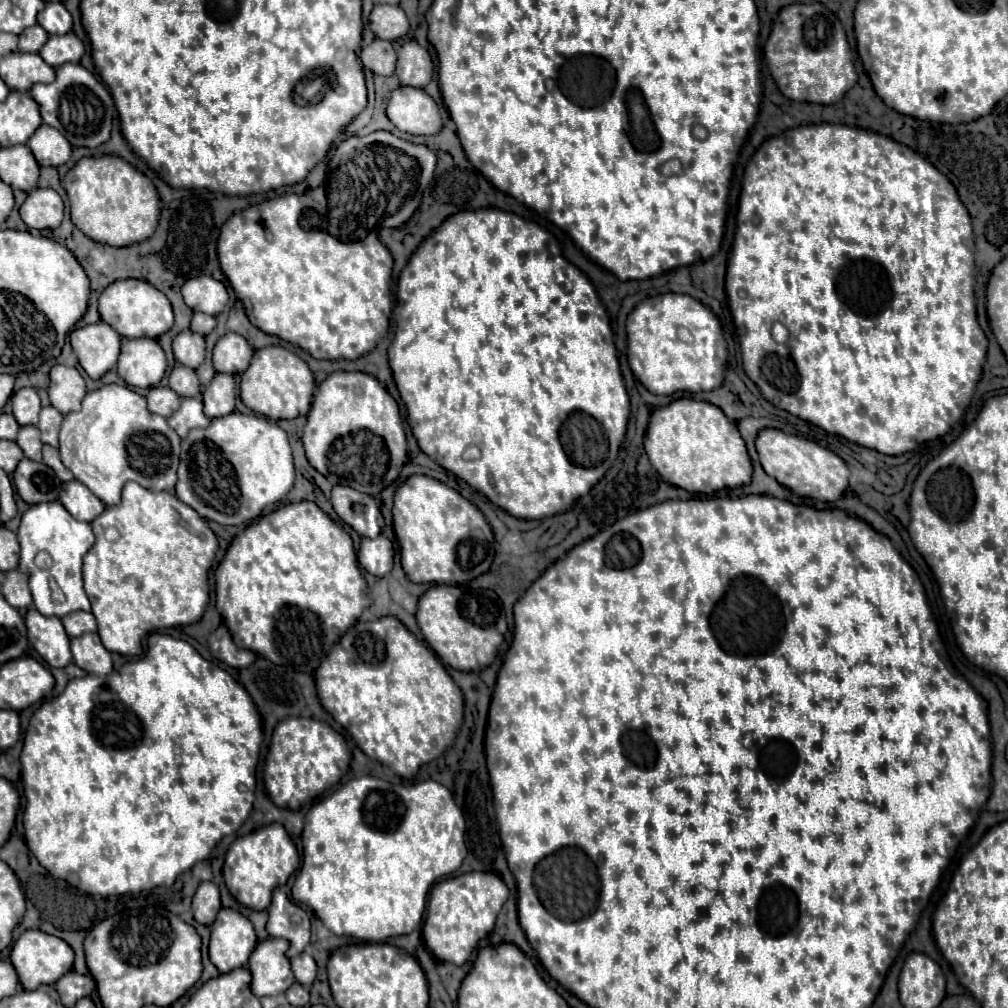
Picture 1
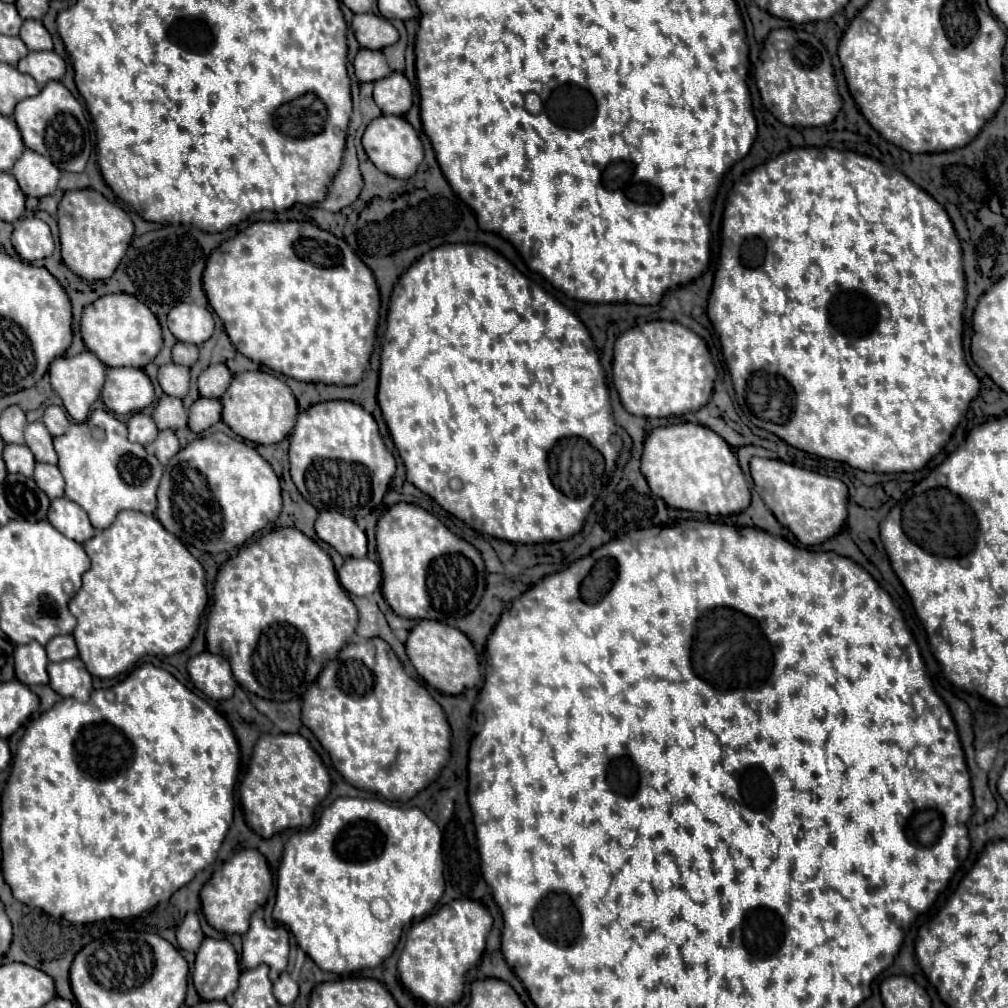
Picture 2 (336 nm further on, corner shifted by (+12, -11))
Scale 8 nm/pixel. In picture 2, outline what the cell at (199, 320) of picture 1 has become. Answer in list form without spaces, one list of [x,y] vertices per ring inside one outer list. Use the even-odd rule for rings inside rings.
[[[176,343],[172,349],[172,361],[176,365],[184,365],[184,367],[192,367],[198,359],[198,347],[190,345],[190,343]]]

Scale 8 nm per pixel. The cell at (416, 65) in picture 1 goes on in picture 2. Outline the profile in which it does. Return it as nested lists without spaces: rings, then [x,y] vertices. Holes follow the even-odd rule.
[[[392,73],[374,83],[374,101],[384,115],[404,117],[412,107],[412,85],[404,73]]]

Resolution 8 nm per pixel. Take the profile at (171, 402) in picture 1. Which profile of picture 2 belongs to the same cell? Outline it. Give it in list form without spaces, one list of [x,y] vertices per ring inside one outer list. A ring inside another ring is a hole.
[[[136,413],[136,415],[130,417],[128,431],[130,431],[130,441],[136,441],[140,445],[152,443],[156,439],[156,435],[158,435],[156,423],[152,421],[152,417],[148,417],[144,413]]]

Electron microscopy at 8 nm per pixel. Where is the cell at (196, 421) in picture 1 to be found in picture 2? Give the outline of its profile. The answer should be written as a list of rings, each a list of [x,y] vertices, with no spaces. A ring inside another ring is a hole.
[[[166,429],[166,431],[160,431],[160,433],[158,433],[156,441],[150,443],[150,445],[146,447],[146,451],[152,453],[162,465],[166,465],[166,463],[180,451],[180,443],[178,443],[174,431],[172,431],[172,429]]]

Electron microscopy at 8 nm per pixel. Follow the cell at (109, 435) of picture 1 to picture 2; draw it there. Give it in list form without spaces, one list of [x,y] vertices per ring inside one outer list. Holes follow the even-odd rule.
[[[96,409],[90,413],[86,423],[70,425],[66,435],[54,439],[54,449],[58,453],[58,469],[66,481],[66,497],[78,503],[90,517],[94,529],[106,529],[112,525],[118,511],[134,509],[146,515],[156,511],[156,489],[162,477],[162,465],[154,455],[148,455],[140,443],[128,441],[128,429],[112,413]]]

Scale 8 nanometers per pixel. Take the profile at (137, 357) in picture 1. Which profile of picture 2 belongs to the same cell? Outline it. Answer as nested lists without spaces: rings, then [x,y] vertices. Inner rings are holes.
[[[108,369],[106,383],[102,387],[102,401],[110,411],[118,415],[134,413],[152,405],[154,387],[142,369]]]

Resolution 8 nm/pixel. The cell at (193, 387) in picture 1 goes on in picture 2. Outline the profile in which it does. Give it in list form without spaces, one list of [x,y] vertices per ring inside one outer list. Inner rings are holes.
[[[164,395],[158,401],[158,405],[156,405],[154,413],[152,413],[152,419],[156,421],[156,427],[160,431],[164,431],[164,429],[176,431],[176,429],[186,427],[188,417],[186,417],[186,409],[184,409],[184,405],[182,405],[182,401],[178,397]]]

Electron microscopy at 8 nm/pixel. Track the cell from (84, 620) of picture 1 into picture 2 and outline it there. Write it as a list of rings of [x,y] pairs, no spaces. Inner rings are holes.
[[[58,635],[58,637],[48,641],[46,653],[48,653],[50,661],[64,661],[64,659],[76,657],[78,649],[76,649],[76,643],[74,643],[72,635]]]

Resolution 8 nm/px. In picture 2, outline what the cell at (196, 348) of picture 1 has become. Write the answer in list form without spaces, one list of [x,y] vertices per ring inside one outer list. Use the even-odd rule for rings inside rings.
[[[176,363],[162,365],[160,371],[158,371],[158,383],[160,383],[160,387],[166,395],[184,399],[186,393],[188,393],[190,369],[182,367],[182,365],[176,365]]]

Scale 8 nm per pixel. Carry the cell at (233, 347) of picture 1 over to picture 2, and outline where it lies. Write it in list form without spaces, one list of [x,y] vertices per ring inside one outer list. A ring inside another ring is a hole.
[[[210,365],[198,377],[200,397],[220,399],[224,395],[224,391],[228,389],[230,381],[232,381],[232,375],[230,375],[230,371],[228,371],[226,365]]]

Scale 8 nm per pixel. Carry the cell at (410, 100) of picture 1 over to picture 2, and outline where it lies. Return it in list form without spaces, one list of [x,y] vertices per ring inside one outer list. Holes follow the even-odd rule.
[[[380,115],[378,119],[374,119],[362,137],[362,147],[368,155],[368,159],[382,171],[388,173],[390,177],[412,177],[418,169],[418,165],[424,159],[424,151],[422,151],[422,143],[418,133],[414,131],[414,127],[404,119],[404,117],[392,117],[392,115]]]

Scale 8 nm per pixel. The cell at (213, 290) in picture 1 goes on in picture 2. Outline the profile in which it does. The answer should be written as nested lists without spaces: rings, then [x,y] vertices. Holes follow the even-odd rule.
[[[178,303],[168,313],[168,329],[178,341],[202,345],[214,333],[214,319],[206,307],[194,303]]]

